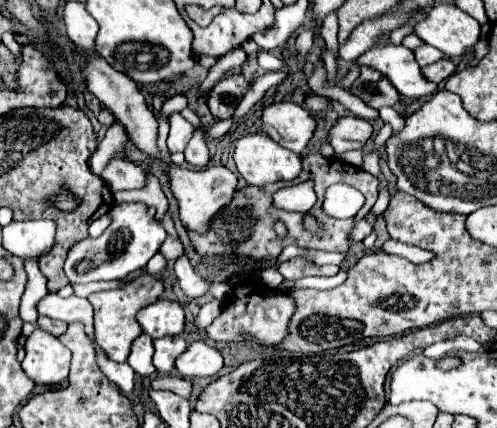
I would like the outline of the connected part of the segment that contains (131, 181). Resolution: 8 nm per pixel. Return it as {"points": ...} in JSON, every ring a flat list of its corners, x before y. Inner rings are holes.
{"points":[[115,156,103,168,101,178,111,188,111,192,117,192,117,190,141,188,143,186,143,180,145,180,145,174,143,174,143,170,137,164,125,160,125,158,117,158]]}

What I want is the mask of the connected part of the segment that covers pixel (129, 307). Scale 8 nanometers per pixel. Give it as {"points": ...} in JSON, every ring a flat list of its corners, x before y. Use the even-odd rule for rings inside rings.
{"points":[[145,274,129,284,125,284,123,288,119,290,107,290,107,292,95,292,91,294,87,300,91,302,91,306,95,308,95,338,97,338,97,344,107,352,107,356,111,356,113,360,119,360,119,362,125,362,129,352,131,352,131,344,133,340,143,332,139,322,135,320,135,314,157,302,163,294,163,280,161,278,155,278,151,274]]}

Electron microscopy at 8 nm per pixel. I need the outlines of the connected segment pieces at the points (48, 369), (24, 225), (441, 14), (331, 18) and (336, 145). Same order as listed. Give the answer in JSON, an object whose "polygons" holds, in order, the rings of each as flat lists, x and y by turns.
{"polygons":[[[37,328,25,344,23,370,35,382,43,386,53,386,69,376,71,352,49,332]],[[49,219,11,222,3,228,3,248,21,260,35,260,51,250,56,224]],[[439,4,439,6,431,8,427,18,415,26,415,34,425,44,431,44,431,46,439,48,445,56,455,58,455,56,463,56,477,44,479,34,481,34,481,24,475,18,471,18,469,14,465,14,463,10,459,10,455,4]],[[331,12,323,21,320,29,320,36,323,38,326,46,333,52,334,56,338,57,338,17,337,12]],[[343,116,331,128,329,144,333,146,335,154,343,154,365,144,371,138,371,132,373,132,371,122,357,116]]]}

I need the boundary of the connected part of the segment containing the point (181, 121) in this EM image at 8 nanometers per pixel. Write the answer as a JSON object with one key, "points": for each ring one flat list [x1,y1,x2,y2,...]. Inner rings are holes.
{"points":[[179,112,171,114,169,122,171,122,171,130,169,130,167,146,169,146,171,152,183,152,185,146,187,146,187,142,191,140,195,128,193,128,193,124,189,124]]}

